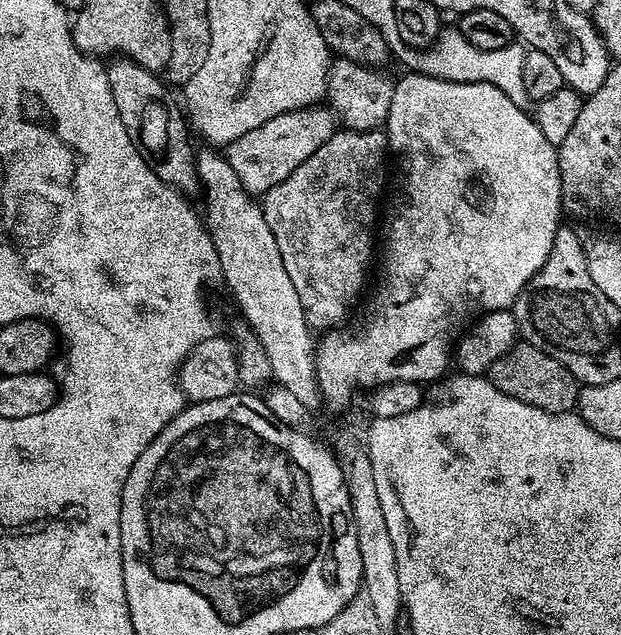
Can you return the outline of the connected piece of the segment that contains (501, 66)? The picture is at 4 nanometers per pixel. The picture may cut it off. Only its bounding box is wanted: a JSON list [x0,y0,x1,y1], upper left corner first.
[403,28,529,106]

